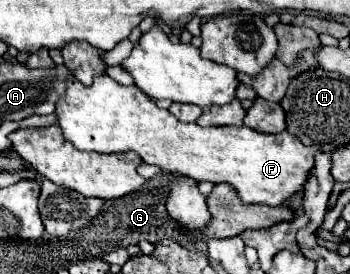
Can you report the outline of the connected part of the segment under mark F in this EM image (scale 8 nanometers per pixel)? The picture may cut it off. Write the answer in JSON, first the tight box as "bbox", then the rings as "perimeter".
{"bbox":[55,76,317,206],"perimeter":[[[75,76],[67,78],[67,90],[55,104],[57,126],[63,130],[65,140],[69,140],[77,150],[99,152],[99,154],[119,154],[133,150],[147,164],[159,166],[163,172],[173,172],[189,176],[193,180],[207,180],[213,184],[231,184],[240,198],[248,203],[278,206],[291,194],[303,188],[307,174],[313,166],[313,154],[317,150],[303,146],[289,132],[281,134],[261,134],[247,126],[211,126],[203,128],[199,124],[183,124],[171,116],[169,110],[157,108],[157,104],[147,98],[137,86],[123,86],[109,76],[95,76],[91,86],[83,86]]]}

